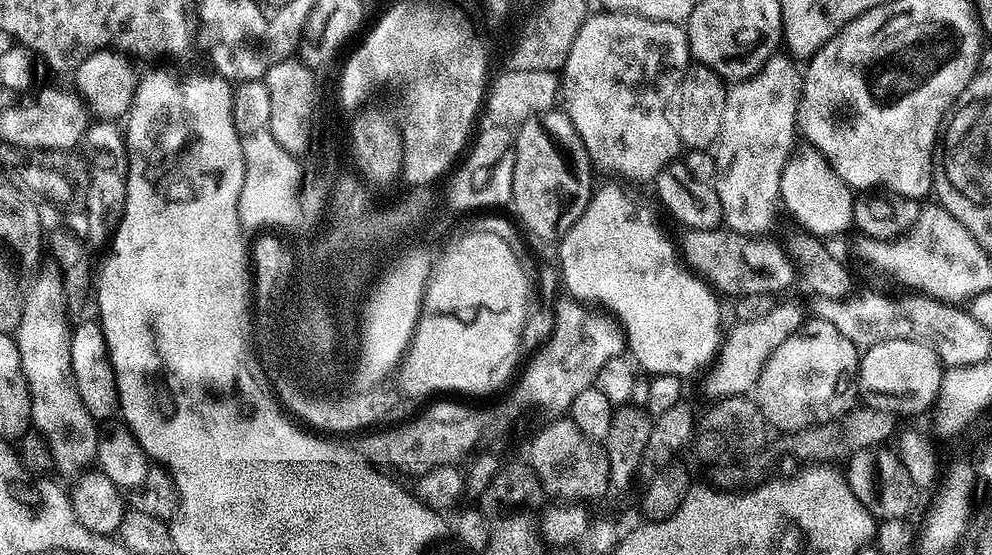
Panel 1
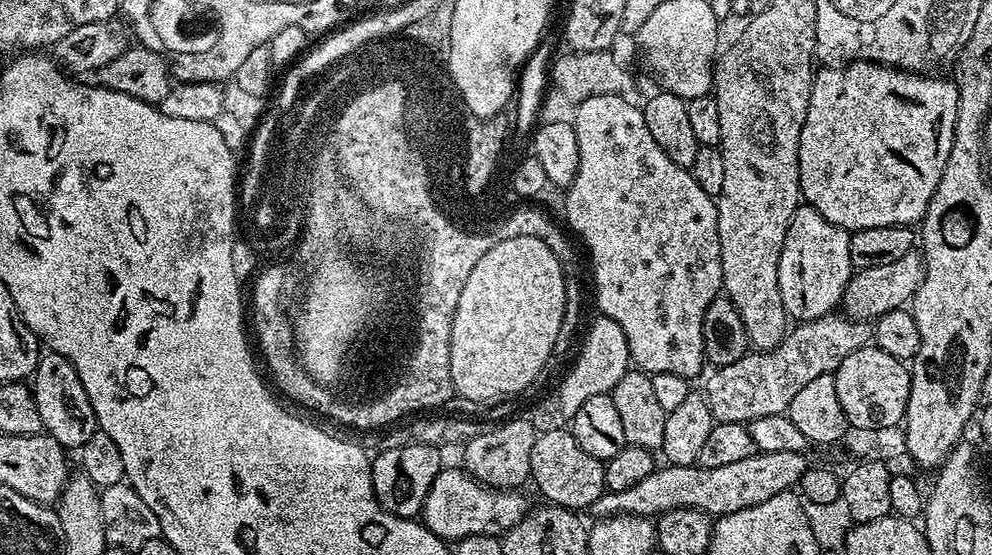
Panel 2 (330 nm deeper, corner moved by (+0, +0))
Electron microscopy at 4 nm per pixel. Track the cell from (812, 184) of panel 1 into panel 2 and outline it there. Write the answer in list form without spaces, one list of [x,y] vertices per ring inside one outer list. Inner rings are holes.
[[[806,202],[794,210],[790,226],[786,230],[786,242],[782,242],[782,254],[778,258],[778,290],[782,290],[782,302],[793,321],[817,320],[835,313],[844,299],[844,291],[854,269],[850,262],[850,233],[848,229],[822,218]]]

